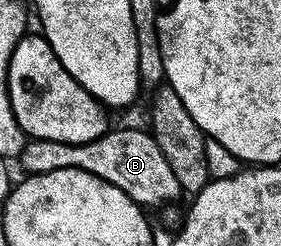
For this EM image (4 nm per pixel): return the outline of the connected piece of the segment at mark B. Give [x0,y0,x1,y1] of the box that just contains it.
[18,129,181,207]

